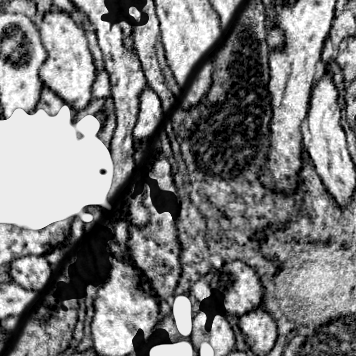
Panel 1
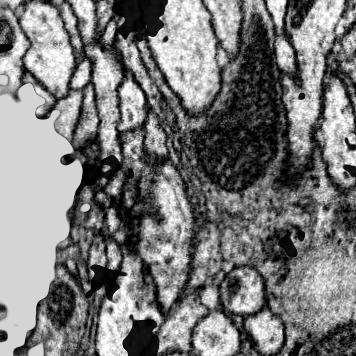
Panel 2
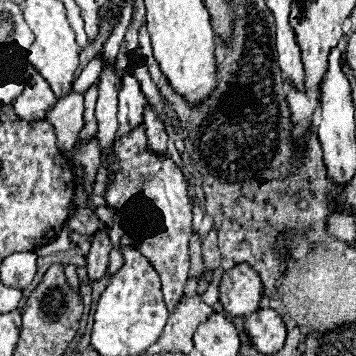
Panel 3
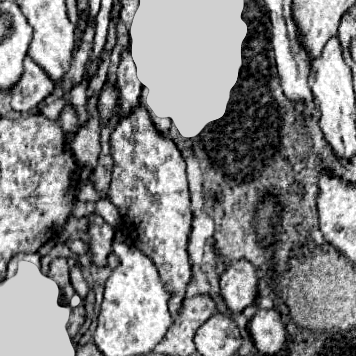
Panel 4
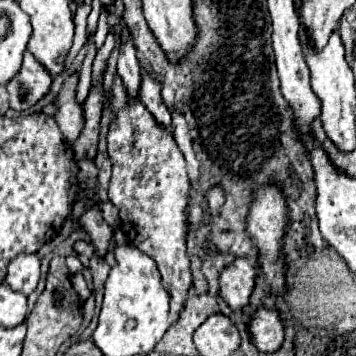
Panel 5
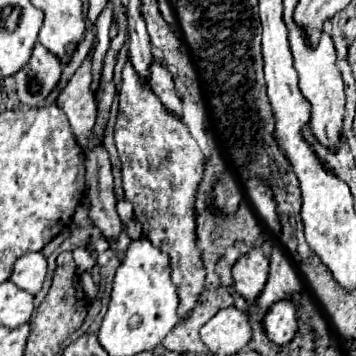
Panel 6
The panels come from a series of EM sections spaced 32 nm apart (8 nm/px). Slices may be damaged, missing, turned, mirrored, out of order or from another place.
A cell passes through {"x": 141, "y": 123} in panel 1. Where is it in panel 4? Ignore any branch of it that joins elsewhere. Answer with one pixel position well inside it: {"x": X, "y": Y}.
{"x": 130, "y": 80}

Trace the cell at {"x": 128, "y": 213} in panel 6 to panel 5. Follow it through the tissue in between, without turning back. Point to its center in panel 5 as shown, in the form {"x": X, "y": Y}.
{"x": 110, "y": 213}

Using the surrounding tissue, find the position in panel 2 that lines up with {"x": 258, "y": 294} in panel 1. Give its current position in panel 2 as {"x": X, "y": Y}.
{"x": 264, "y": 299}

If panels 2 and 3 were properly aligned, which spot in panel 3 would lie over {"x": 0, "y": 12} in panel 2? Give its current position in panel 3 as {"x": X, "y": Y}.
{"x": 4, "y": 7}

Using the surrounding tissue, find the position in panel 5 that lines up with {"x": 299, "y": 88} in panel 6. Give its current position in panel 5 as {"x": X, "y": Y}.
{"x": 311, "y": 82}

